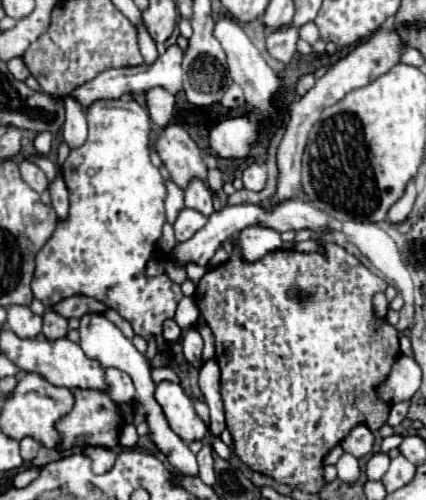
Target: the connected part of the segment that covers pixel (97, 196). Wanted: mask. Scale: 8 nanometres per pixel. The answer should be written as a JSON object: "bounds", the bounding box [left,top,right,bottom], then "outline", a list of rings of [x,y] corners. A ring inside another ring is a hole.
{"bounds":[32,100,180,358],"outline":[[[120,100],[94,102],[88,110],[88,138],[80,148],[70,150],[70,156],[64,162],[64,178],[70,190],[70,212],[68,218],[58,220],[56,230],[50,240],[40,248],[36,256],[36,272],[32,280],[34,298],[44,306],[54,306],[70,296],[90,296],[104,302],[108,308],[116,310],[126,318],[134,332],[144,340],[156,340],[158,352],[166,358],[172,358],[168,342],[162,338],[162,324],[168,318],[174,318],[180,286],[168,276],[146,276],[146,264],[154,258],[154,246],[162,236],[164,216],[164,198],[166,186],[158,168],[150,162],[148,156],[148,134],[150,118],[140,104],[126,104]]]}

